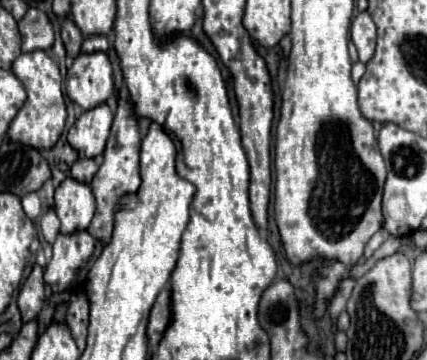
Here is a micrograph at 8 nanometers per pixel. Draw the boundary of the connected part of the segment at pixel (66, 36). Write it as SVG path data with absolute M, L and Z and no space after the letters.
M65 18L65 20L63 20L63 26L61 26L61 38L63 38L63 42L65 42L67 54L75 58L75 56L81 52L83 34L81 34L81 30L75 26L75 22L73 22L71 18Z

